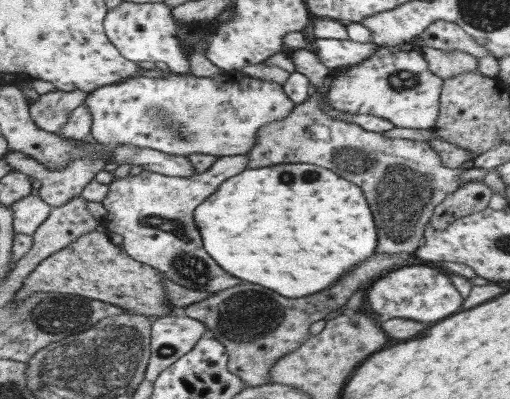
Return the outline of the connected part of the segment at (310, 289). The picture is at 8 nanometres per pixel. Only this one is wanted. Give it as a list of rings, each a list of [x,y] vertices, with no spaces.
[[[281,163],[240,171],[195,207],[193,221],[199,229],[203,249],[225,273],[267,287],[289,299],[313,295],[331,287],[339,277],[351,271],[351,267],[367,259],[377,245],[371,211],[359,186],[323,167],[301,163]]]

